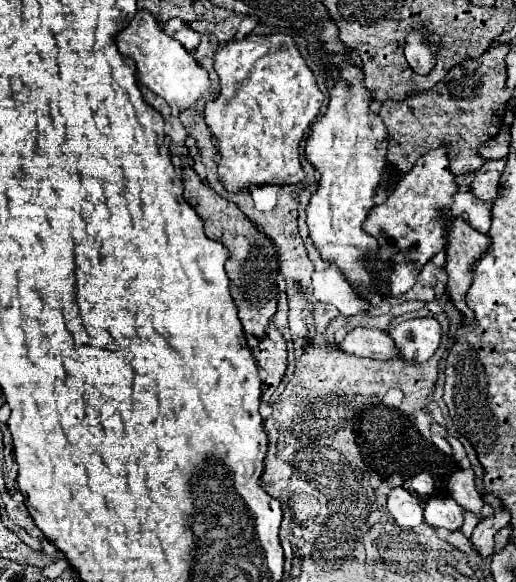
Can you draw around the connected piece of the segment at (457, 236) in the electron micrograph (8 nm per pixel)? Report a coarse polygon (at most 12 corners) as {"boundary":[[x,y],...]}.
{"boundary":[[463,218],[445,224],[447,290],[473,318],[465,294],[489,236]]}

